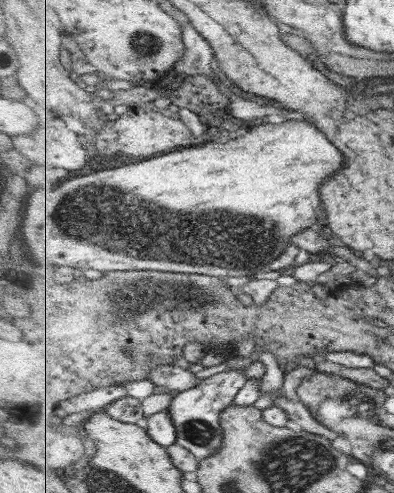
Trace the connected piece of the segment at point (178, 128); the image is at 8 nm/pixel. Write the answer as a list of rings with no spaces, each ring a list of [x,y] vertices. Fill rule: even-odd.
[[[139,107],[139,116],[135,116],[135,110],[131,110],[131,116],[125,118],[110,119],[105,128],[96,136],[95,144],[98,152],[105,155],[123,154],[129,158],[151,158],[159,154],[177,151],[180,147],[193,147],[197,145],[197,138],[193,132],[179,119],[163,115],[159,111],[152,111]]]

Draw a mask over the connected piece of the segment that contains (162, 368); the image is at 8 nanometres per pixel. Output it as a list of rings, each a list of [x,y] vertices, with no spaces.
[[[173,363],[153,367],[146,378],[151,383],[163,388],[164,391],[177,391],[178,393],[200,386],[204,382],[204,380],[197,380],[193,372],[183,370]]]

